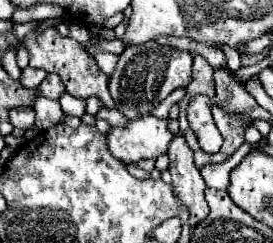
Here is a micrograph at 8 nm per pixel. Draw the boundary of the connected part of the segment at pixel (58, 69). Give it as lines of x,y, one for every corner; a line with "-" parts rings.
48,28
44,34
30,32
30,36
24,38
22,46
28,48
28,52
30,52
30,66
58,74
62,78
66,90
72,96
76,96
76,98
98,96
106,108
114,108
114,100
112,100
110,90
108,90
108,76
98,68
96,60
90,58
76,40
62,38
54,28

